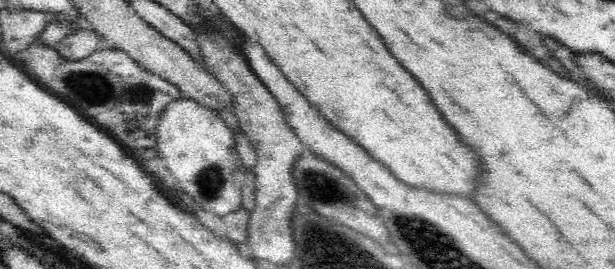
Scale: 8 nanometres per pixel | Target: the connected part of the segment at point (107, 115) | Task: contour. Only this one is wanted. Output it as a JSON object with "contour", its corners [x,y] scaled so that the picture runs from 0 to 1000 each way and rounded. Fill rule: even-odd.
{"contour":[[[57,145],[31,212],[47,271],[60,286],[80,338],[112,383],[122,413],[132,413],[151,465],[161,465],[174,502],[197,524],[213,554],[242,554],[255,517],[255,442],[278,375],[293,368],[288,320],[226,249],[202,190],[172,182],[154,190],[132,227],[102,219],[88,175],[73,175]]]}

